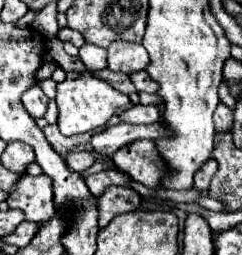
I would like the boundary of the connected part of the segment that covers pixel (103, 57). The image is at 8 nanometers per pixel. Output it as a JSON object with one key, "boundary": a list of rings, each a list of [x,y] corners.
{"boundary":[[[85,43],[85,45],[79,49],[79,55],[81,55],[81,59],[85,61],[85,67],[87,67],[89,71],[97,71],[97,69],[107,67],[107,51],[105,51],[103,47]]]}

